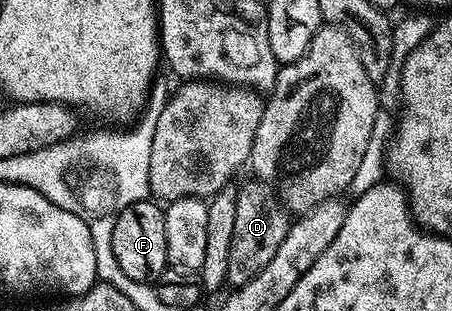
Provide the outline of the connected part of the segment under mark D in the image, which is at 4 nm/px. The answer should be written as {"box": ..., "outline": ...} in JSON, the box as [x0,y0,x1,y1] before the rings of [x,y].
{"box":[227,181,290,289],"outline":[[[251,181],[239,184],[234,209],[234,241],[230,241],[230,265],[227,286],[232,289],[245,287],[251,279],[258,277],[266,265],[278,253],[278,245],[286,241],[290,226],[290,212],[284,206],[273,184]]]}

